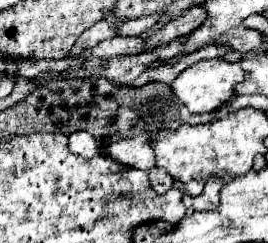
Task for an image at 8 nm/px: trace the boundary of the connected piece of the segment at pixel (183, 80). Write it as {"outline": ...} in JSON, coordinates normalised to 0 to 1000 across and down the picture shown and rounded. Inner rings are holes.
{"outline":[[[799,239],[799,247],[754,247],[731,255],[724,272],[709,272],[701,288],[687,288],[649,337],[642,337],[642,370],[657,387],[657,403],[709,453],[709,461],[799,461],[806,444],[821,444],[828,428],[858,420],[858,403],[873,395],[873,354],[888,337],[918,329],[918,296],[903,288],[896,263],[858,263],[828,239]]]}

